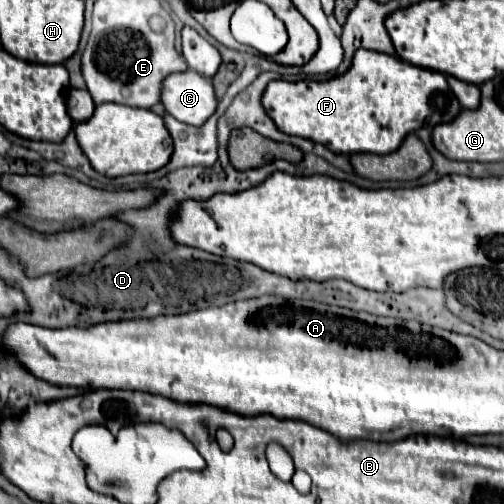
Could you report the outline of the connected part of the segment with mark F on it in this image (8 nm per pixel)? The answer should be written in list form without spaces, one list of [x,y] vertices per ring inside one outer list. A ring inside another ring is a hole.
[[[357,49],[347,73],[333,77],[329,81],[271,81],[261,97],[261,103],[267,115],[275,121],[279,129],[287,135],[297,135],[309,141],[317,141],[331,149],[333,153],[393,153],[403,137],[421,129],[433,127],[439,123],[447,123],[457,117],[459,101],[451,93],[447,79],[439,71],[415,67],[411,63],[401,61],[395,55]]]

